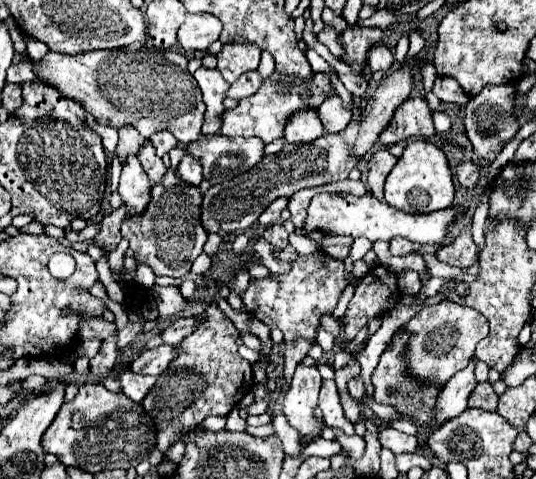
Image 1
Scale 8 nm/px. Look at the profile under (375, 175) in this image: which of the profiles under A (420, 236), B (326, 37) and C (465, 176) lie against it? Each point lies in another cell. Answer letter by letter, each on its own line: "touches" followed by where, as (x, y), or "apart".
A: touches (375, 196)
B: apart
C: apart

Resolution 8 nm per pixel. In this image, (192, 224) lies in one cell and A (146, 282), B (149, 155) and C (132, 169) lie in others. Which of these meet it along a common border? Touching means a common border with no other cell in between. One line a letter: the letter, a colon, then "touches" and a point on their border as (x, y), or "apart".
A: touches (149, 266)
B: touches (161, 178)
C: touches (146, 205)

